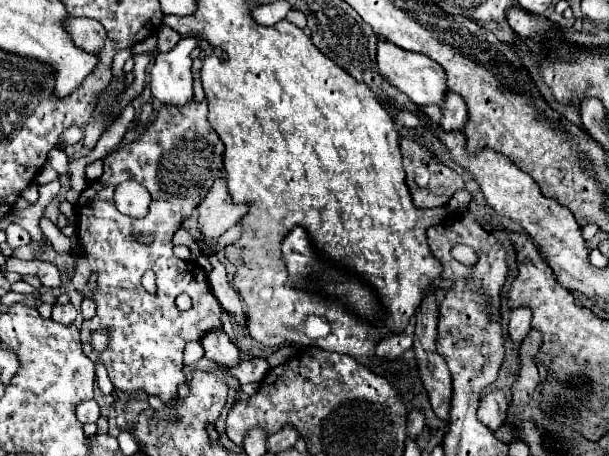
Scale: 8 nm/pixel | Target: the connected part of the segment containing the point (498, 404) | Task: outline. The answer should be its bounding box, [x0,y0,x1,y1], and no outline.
[478,392,506,432]

